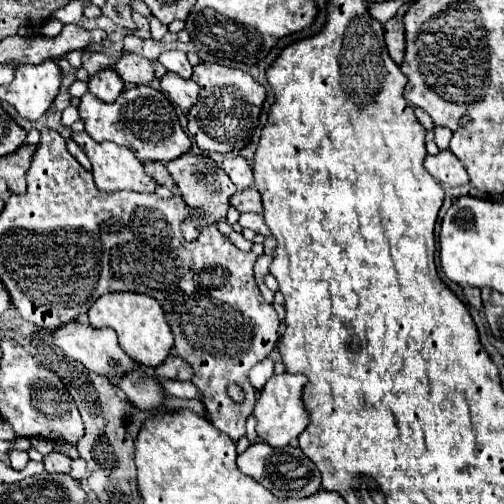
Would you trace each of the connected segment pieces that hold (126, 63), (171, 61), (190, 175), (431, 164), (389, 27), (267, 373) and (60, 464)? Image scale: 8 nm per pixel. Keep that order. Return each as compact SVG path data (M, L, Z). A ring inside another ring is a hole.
M124 52L118 62L114 62L112 66L106 66L110 70L114 70L126 84L150 84L154 80L154 68L152 62L132 54L132 52Z
M170 50L170 52L162 52L158 58L166 70L176 72L182 78L190 78L192 76L192 64L188 62L186 54L180 50Z
M186 152L184 156L170 160L166 164L166 168L172 174L172 178L174 178L178 190L180 190L180 196L184 198L186 206L192 208L192 210L200 210L204 214L204 222L206 224L216 224L226 216L226 212L230 208L228 200L236 192L236 186L234 186L234 182L228 178L228 174L222 168L218 168L212 162L204 162L194 152Z
M442 150L436 156L428 156L424 166L438 182L446 186L460 186L468 182L466 168L450 150Z
M392 18L384 24L384 40L388 46L390 58L400 66L404 60L404 24L398 18Z
M266 358L266 360L258 362L258 364L250 370L249 379L257 390L261 390L264 384L272 378L272 374L274 374L274 360L272 360L272 358Z
M52 452L44 456L44 468L46 472L58 472L58 474L68 474L70 472L72 460L60 452Z

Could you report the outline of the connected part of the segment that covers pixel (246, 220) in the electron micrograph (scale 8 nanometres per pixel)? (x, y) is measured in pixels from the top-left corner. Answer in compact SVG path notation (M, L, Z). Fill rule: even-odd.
M242 214L238 224L240 224L242 228L250 228L252 232L262 234L262 236L266 236L266 238L270 236L270 230L268 230L268 226L266 226L264 218L262 218L262 216L258 216L258 214Z

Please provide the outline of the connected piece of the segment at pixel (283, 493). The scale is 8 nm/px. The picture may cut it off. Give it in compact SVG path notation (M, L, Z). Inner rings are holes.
M254 442L238 456L238 468L278 498L306 498L320 490L320 472L300 448L272 448L266 442Z

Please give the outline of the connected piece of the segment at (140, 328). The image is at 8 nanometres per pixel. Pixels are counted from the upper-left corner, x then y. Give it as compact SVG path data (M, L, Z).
M108 292L100 296L94 306L88 310L90 324L94 328L114 328L118 338L120 338L120 348L138 364L146 368L156 368L160 366L172 350L174 336L170 332L170 326L164 318L164 310L160 304L146 296L146 294L136 294L136 292Z

